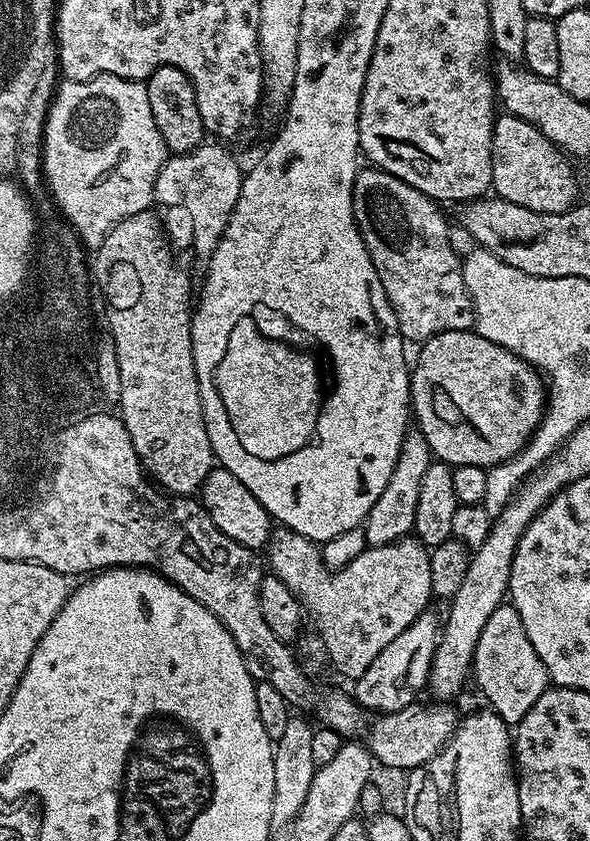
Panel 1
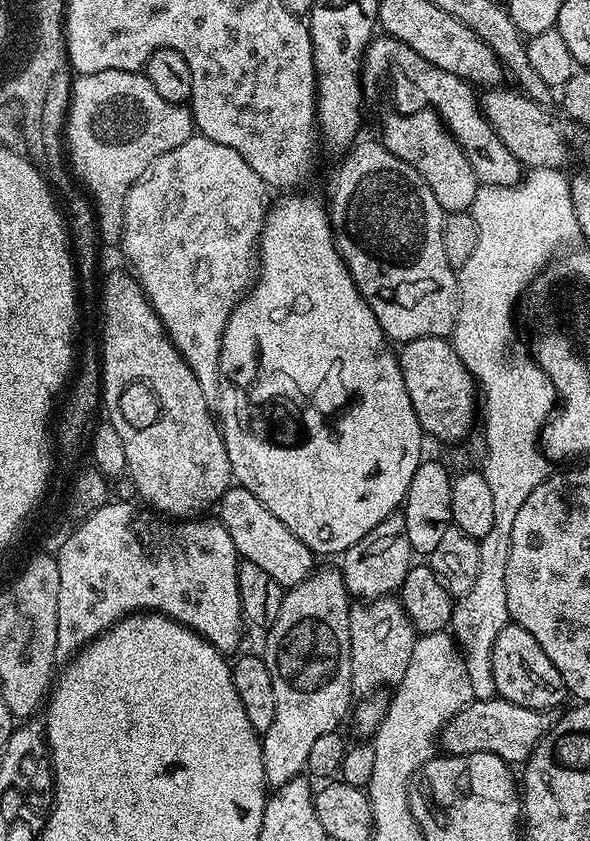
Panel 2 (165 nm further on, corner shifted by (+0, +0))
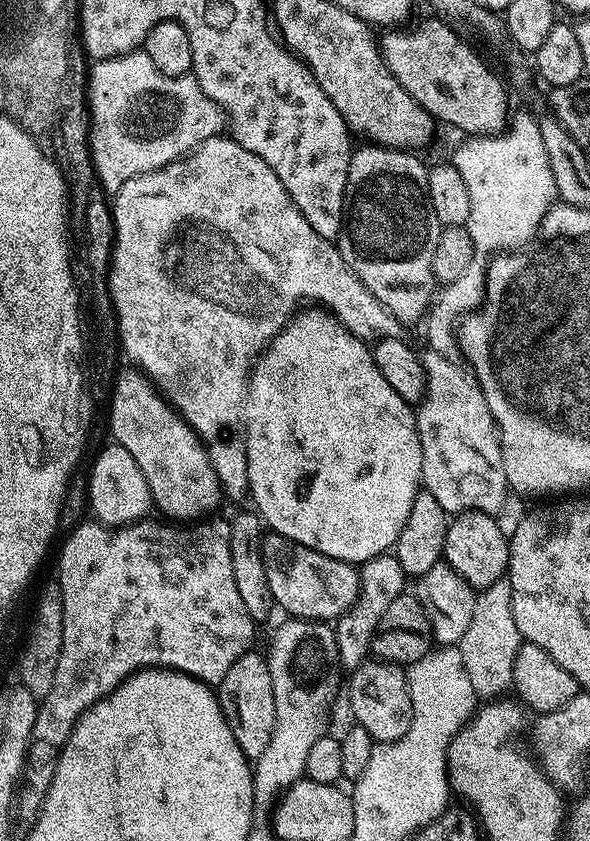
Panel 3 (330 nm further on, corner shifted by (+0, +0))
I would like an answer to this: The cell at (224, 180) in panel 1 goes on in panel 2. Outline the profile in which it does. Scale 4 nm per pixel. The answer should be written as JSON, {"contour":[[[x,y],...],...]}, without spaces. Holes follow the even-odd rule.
{"contour":[[[193,134],[182,146],[174,146],[152,163],[143,180],[139,180],[128,192],[124,203],[124,238],[122,249],[140,288],[152,303],[152,309],[164,323],[176,349],[194,370],[198,386],[212,398],[220,391],[220,351],[222,334],[228,325],[230,314],[253,287],[258,275],[258,249],[264,219],[270,207],[270,189],[258,174],[230,146],[214,142],[210,138]],[[152,228],[160,240],[168,240],[168,256],[160,264],[152,264]]]}

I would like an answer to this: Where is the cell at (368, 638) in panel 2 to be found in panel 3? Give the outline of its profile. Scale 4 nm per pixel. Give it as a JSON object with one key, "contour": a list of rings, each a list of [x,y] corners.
{"contour":[[[369,658],[358,667],[351,669],[349,678],[346,680],[346,688],[348,684],[348,704],[352,707],[352,720],[361,724],[366,730],[366,734],[370,734],[376,744],[389,744],[398,738],[402,738],[402,734],[406,734],[406,730],[410,730],[410,718],[412,717],[412,703],[410,702],[410,694],[408,693],[408,678],[405,669],[398,664],[389,664],[387,660],[378,660]]]}

